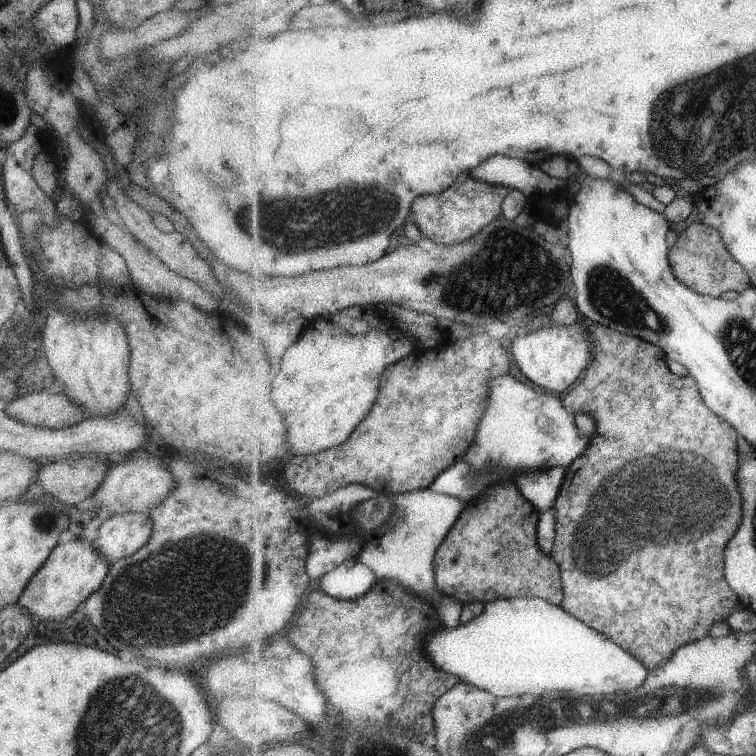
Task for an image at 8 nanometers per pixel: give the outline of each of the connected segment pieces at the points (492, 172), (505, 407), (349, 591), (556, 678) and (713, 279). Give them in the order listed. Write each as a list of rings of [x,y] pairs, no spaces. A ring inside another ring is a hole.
[[[505,156],[491,158],[491,162],[483,162],[483,166],[473,168],[469,176],[491,184],[504,184],[512,190],[525,192],[527,196],[533,194],[533,197],[539,194],[535,190],[553,192],[565,184],[564,180],[547,174],[540,165],[505,158]]]
[[[509,374],[493,378],[489,386],[489,406],[473,444],[463,456],[475,474],[485,470],[491,474],[491,470],[511,470],[514,473],[568,467],[591,444],[592,436],[583,436],[579,432],[575,426],[576,414],[571,414],[557,396],[535,392]]]
[[[356,556],[344,560],[320,579],[321,589],[339,600],[357,600],[377,584],[378,576]]]
[[[500,598],[486,603],[479,618],[457,628],[443,627],[425,638],[425,658],[439,670],[459,676],[493,696],[545,695],[552,690],[571,690],[581,697],[603,693],[633,692],[647,682],[649,669],[638,658],[625,652],[601,632],[587,626],[562,606],[555,606],[542,598]]]
[[[702,220],[692,223],[678,234],[678,239],[668,252],[668,257],[673,274],[679,278],[679,282],[683,282],[685,286],[703,296],[721,298],[721,294],[729,290],[740,293],[750,287],[749,274],[745,272],[743,264],[735,260],[731,254],[727,242],[723,240],[723,234]]]

